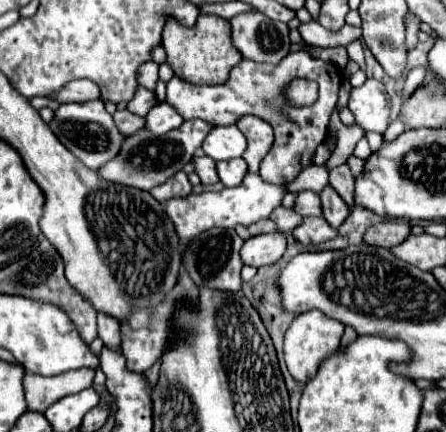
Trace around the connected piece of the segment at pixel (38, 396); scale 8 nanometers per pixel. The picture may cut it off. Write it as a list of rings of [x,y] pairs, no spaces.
[[[79,368],[63,372],[59,376],[41,376],[27,372],[23,378],[27,410],[45,412],[47,406],[57,402],[63,396],[77,394],[93,384],[95,368]]]

